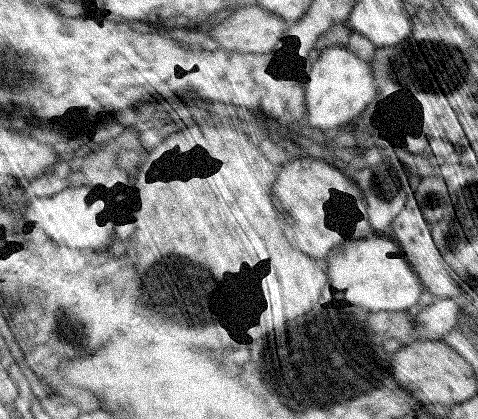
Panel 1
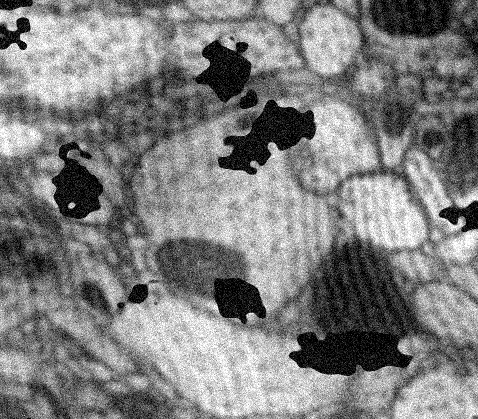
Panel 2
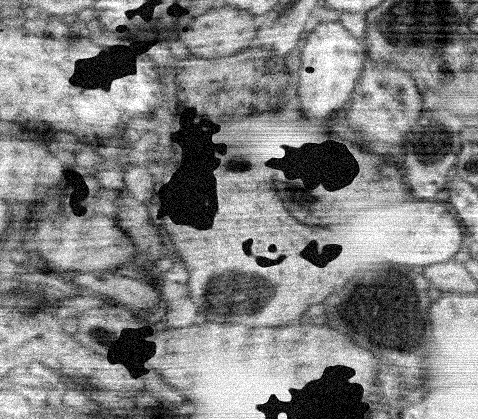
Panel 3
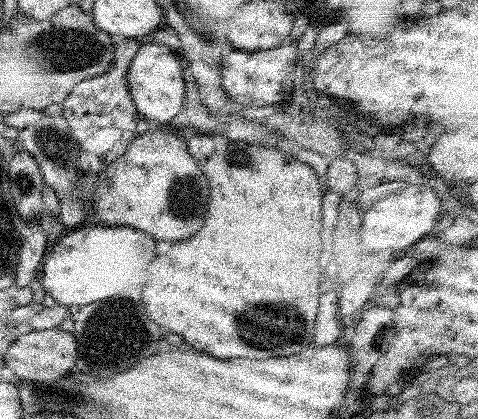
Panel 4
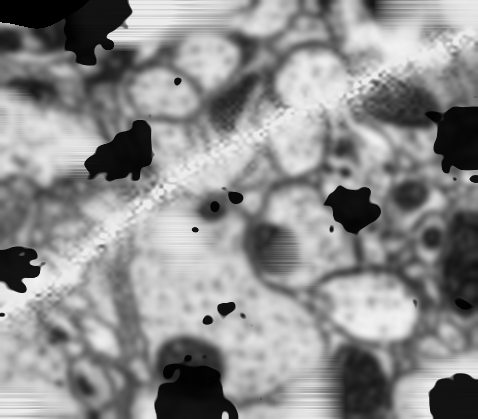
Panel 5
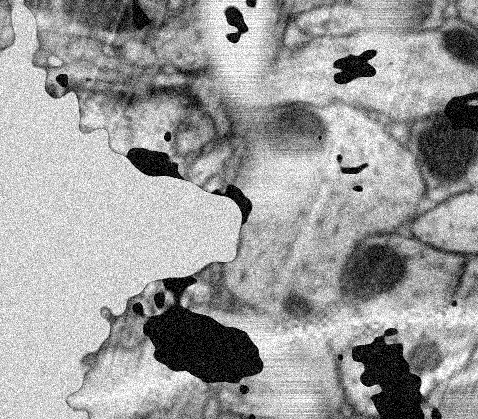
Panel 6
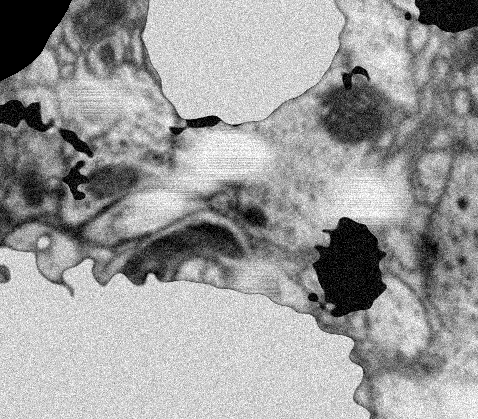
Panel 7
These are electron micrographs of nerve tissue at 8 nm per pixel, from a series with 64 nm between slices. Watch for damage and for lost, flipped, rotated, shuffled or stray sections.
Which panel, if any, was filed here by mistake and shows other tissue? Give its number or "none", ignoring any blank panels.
none

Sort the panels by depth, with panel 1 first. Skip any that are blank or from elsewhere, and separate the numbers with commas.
1, 2, 3, 4, 5, 6, 7

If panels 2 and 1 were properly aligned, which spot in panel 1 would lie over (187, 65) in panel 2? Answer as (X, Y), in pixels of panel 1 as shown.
(199, 86)

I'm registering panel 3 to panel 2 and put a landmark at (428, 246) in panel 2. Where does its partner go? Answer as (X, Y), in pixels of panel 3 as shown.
(462, 259)

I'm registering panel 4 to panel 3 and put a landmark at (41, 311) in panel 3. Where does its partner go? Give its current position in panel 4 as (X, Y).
(423, 288)

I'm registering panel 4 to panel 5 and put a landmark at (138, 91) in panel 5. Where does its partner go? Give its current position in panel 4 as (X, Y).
(288, 22)

